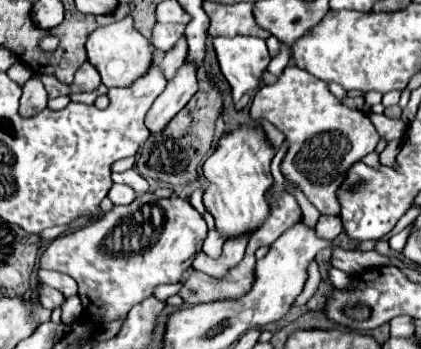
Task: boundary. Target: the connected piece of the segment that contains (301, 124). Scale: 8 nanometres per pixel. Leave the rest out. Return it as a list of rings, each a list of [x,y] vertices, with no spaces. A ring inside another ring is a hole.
[[[288,65],[276,83],[260,87],[252,99],[250,117],[256,125],[268,121],[284,133],[288,151],[280,171],[292,187],[300,187],[300,191],[308,195],[308,201],[322,215],[340,213],[336,189],[344,183],[348,167],[372,153],[380,141],[380,135],[364,111],[346,107],[330,93],[328,83],[296,65]]]

